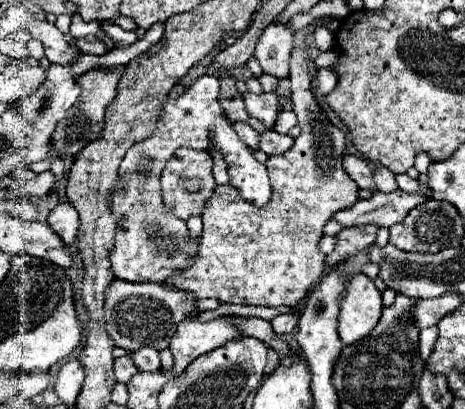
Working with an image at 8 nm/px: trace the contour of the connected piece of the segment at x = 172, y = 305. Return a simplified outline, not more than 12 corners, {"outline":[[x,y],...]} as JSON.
{"outline":[[116,279],[106,331],[126,351],[168,347],[192,295]]}

